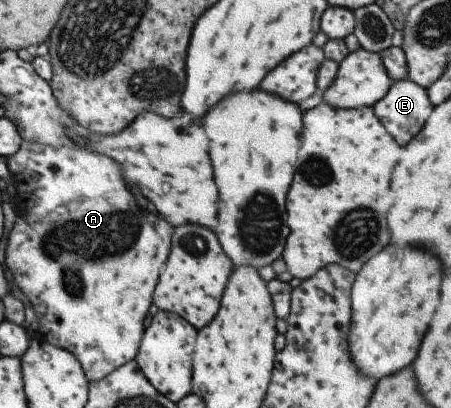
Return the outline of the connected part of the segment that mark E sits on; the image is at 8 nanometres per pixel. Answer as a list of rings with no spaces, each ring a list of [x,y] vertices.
[[[409,79],[394,81],[388,87],[387,93],[372,105],[374,116],[401,147],[407,145],[421,131],[425,119],[431,115],[433,108],[434,105],[429,101],[426,89]]]

